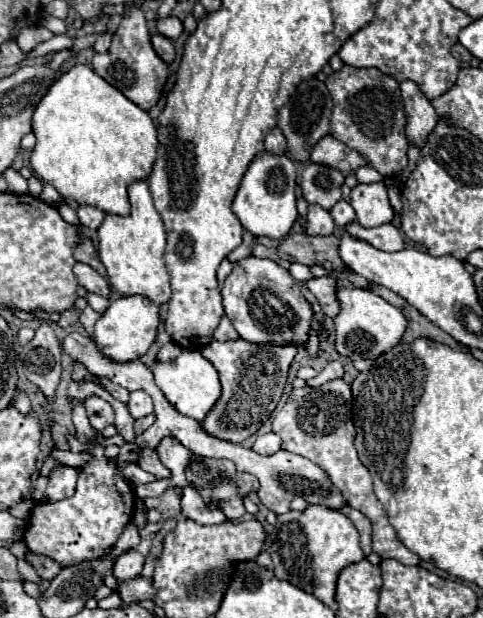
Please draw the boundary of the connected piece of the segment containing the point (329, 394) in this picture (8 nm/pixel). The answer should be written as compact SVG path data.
M334 379L320 387L306 385L302 389L292 389L286 405L272 419L272 431L280 435L282 449L302 455L312 463L316 463L318 467L322 467L322 471L332 481L332 485L340 491L344 501L350 507L362 511L370 519L374 529L372 551L378 553L380 559L396 559L404 565L420 563L420 557L398 541L382 503L372 493L372 475L358 459L358 453L354 447L356 427L352 423L352 391L348 383L344 383L342 379Z

